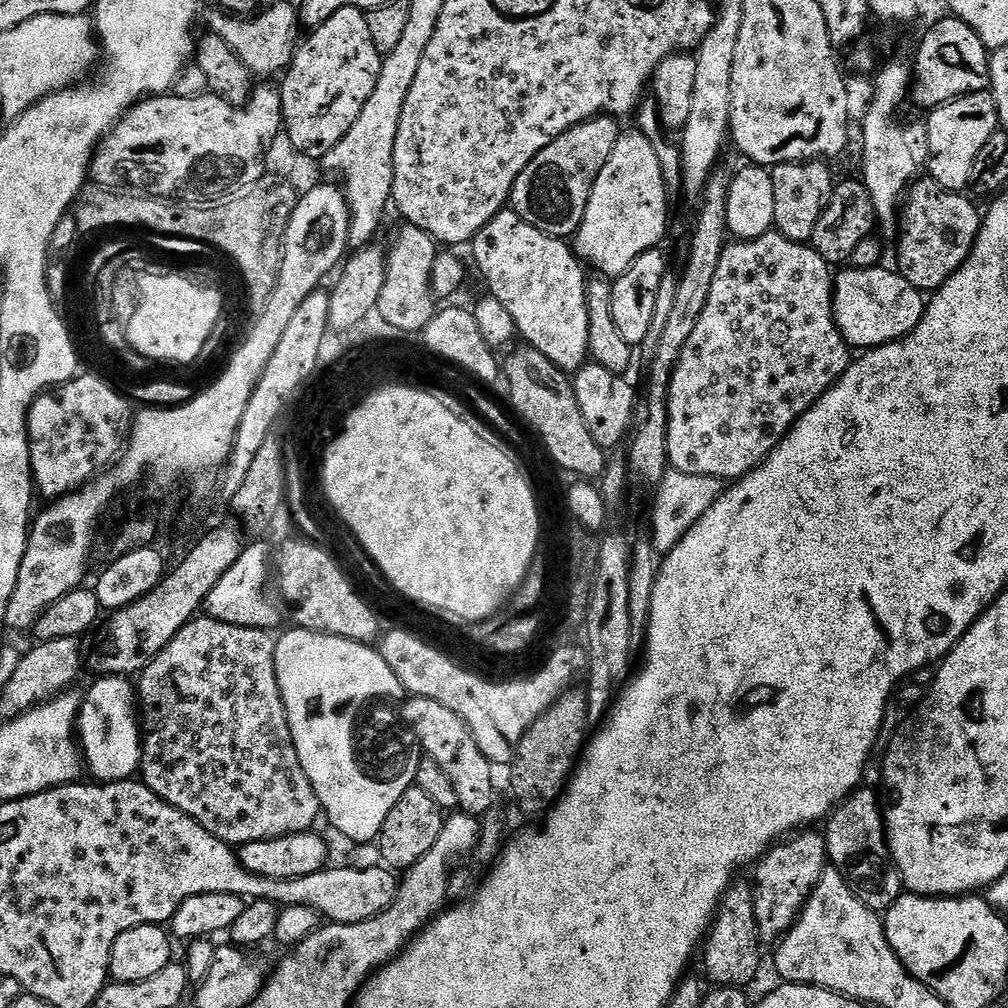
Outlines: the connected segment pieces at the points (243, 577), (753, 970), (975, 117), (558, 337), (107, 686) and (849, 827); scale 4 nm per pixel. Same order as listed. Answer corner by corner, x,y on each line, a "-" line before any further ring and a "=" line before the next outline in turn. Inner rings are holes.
249,543
244,553
222,574
222,582
210,590
206,601
207,615
214,620
221,620
227,624
237,624
247,628
271,629
271,624
280,620
280,612
272,605
268,597
268,578
270,582
270,565
274,560
274,552
271,552
264,544
=
733,883
724,899
720,901
720,911
706,937
702,948
704,956
704,972
713,981
713,985
721,988
749,987
748,983
760,972
760,931
758,922
754,918
754,888
751,883
=
987,91
975,92
969,96
959,96
941,108
931,109
928,125
927,175
938,186
951,192
964,192
971,185
974,161
978,159
982,146
990,142
992,135
1000,128
996,101
=
505,210
499,212
470,242
472,256
476,259
476,268
484,275
488,283
487,291
506,310
510,310
510,318
514,318
519,339
527,347
536,348
550,362
554,362
565,374
575,374
589,363
590,355
590,314
588,313
588,280
585,265
571,247
568,248
559,236
551,236
526,222
516,212
=
100,676
97,681
92,693
83,701
78,721
78,732
86,749
86,768
92,771
91,779
96,782
127,780
141,771
144,758
142,724
138,719
138,692
133,681
123,676
=
867,786
857,788
855,792
851,792
840,805
832,810
831,816
827,817
827,824
828,828
823,829
823,834
828,847
828,858
831,867
840,871
852,893
870,910
881,914
887,912
888,908
894,906
896,899
902,895
902,881
900,872
896,869
896,863
892,860
892,851
888,849
888,833
884,826
884,810
878,792
876,796
876,792
872,788
867,788

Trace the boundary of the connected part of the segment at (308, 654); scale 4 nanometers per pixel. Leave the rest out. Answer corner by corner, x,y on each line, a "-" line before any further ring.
299,626
293,627
293,632
288,632
283,637
279,637
276,648
276,672
279,674
280,688
284,694
284,704
288,710
288,721
290,722
290,730
292,731
292,737
294,738
294,746
298,750
298,758
303,764
303,769
307,772
307,777
310,778
312,785
314,786
318,798
320,799
321,809
326,813
326,820
333,824
342,835
348,840
353,840
356,844
368,844
372,839
374,841
381,835
383,830
383,824
390,817
390,812
394,808
395,804
403,797
405,791
409,789
409,785
406,782
401,784
391,784
386,786
384,784
372,784
372,780
364,780
364,776
360,776
359,770
354,763
354,733
352,731
352,714
358,712
360,709
358,706
359,700
366,699
369,694
375,694
376,692
393,692
394,682
396,681
395,672
389,671
388,663
380,657
379,651
375,647
367,644
360,644
356,640
347,640
341,636
328,636
324,632
314,632
310,628
301,628

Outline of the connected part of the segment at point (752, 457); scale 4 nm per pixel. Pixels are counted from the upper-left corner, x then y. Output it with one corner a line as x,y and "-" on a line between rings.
775,230
753,240
733,239
725,243
722,262
718,262
718,271
714,273
714,282
710,285
710,298
706,298
706,310
702,310
702,318
698,318
694,334
690,334
686,346
682,346
682,354
676,369
672,371
672,381
668,384
668,462
675,471
713,476
725,482
741,480
778,447
784,435
796,424
796,419
806,414
806,410
810,410
818,398
825,396
850,363
850,346
836,325
836,317
832,315
833,295
833,269
822,258
822,254
812,249
811,243
799,244

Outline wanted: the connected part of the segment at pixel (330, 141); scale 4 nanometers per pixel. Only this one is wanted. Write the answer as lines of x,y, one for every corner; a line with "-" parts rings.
358,8
338,10
322,26
311,29
283,73
280,89
282,128
302,153
322,158
358,122
362,106
376,85
378,53
370,38
367,15

